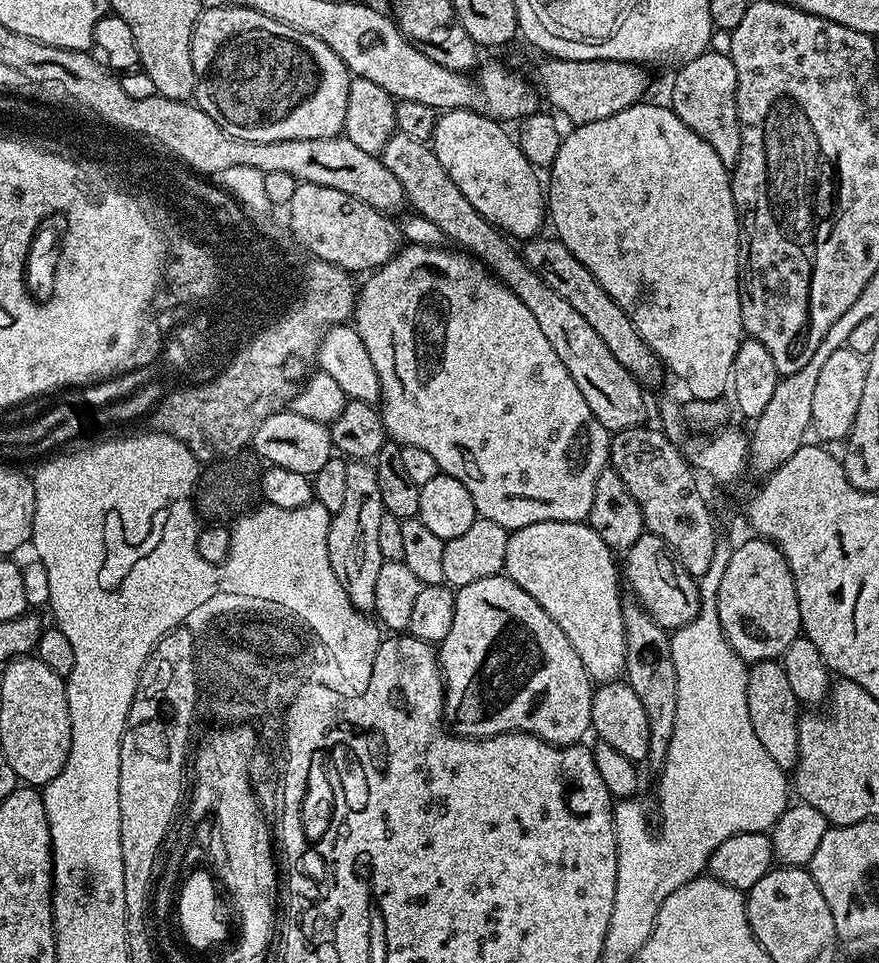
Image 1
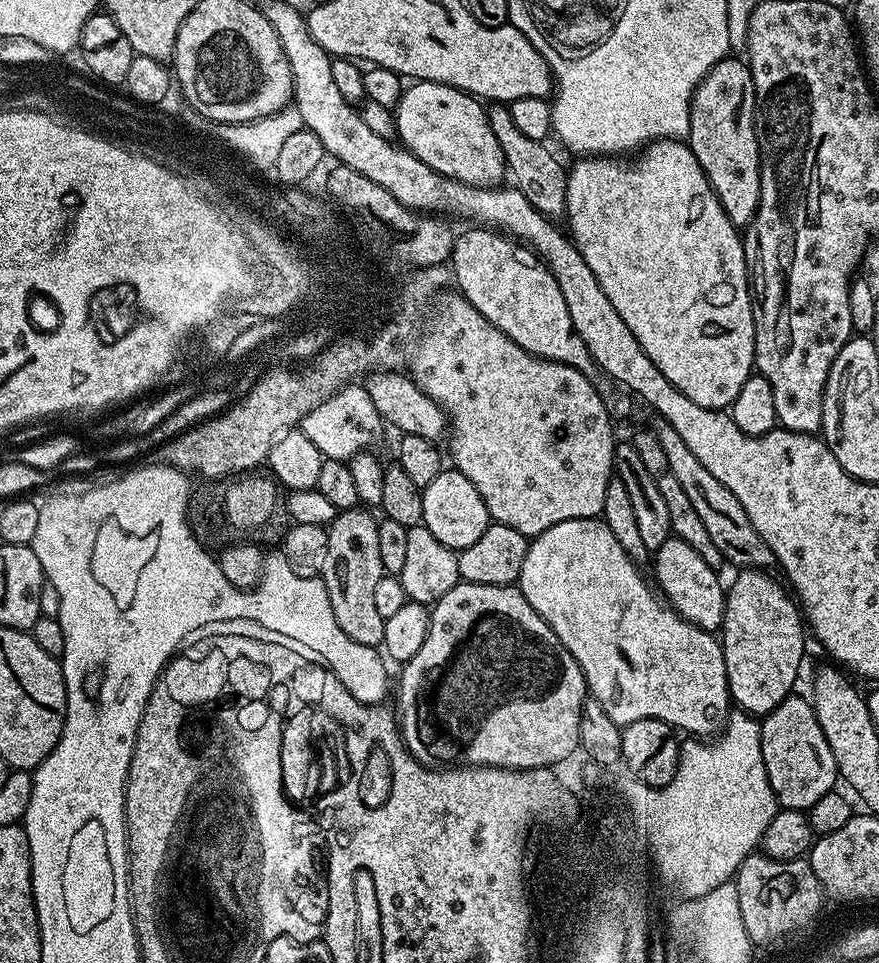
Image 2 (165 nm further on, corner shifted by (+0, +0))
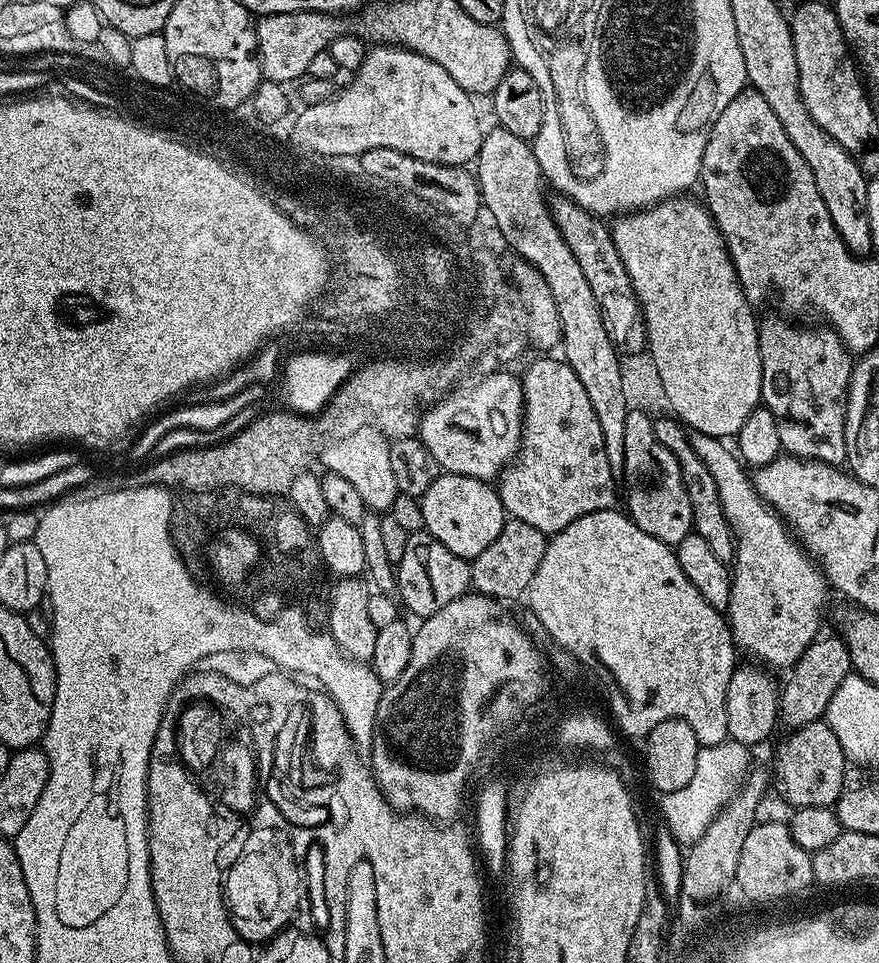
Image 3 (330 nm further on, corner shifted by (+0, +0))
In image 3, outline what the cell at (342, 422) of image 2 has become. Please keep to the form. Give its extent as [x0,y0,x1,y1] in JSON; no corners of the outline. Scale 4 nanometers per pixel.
[320,426,400,513]

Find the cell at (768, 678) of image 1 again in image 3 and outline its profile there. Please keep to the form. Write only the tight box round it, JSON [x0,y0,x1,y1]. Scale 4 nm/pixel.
[774,720,846,809]

